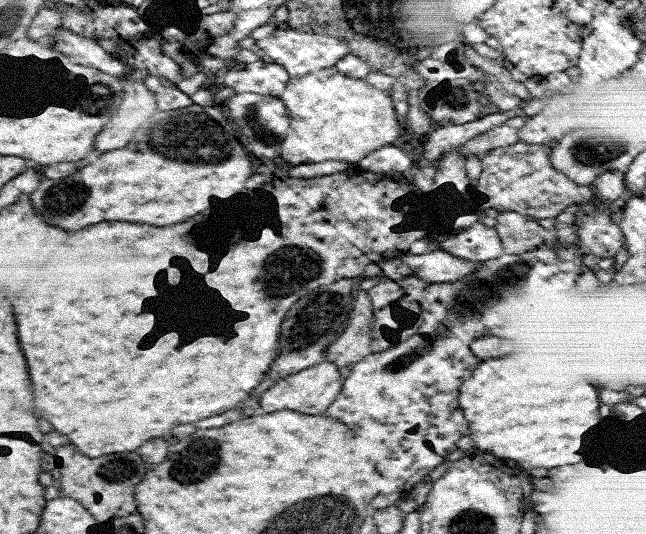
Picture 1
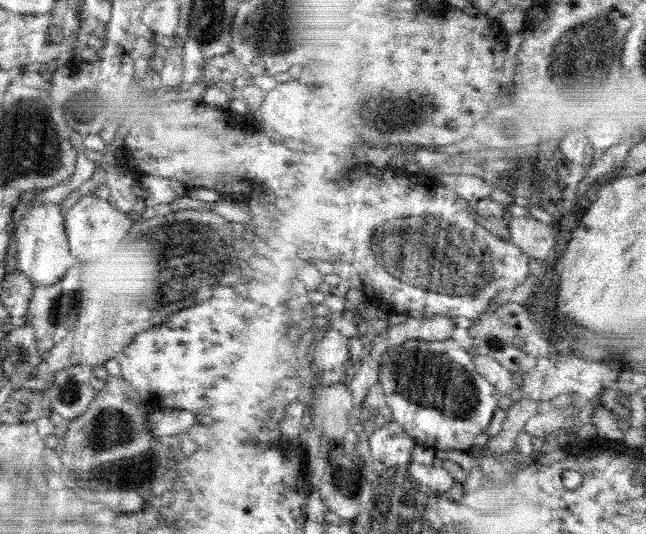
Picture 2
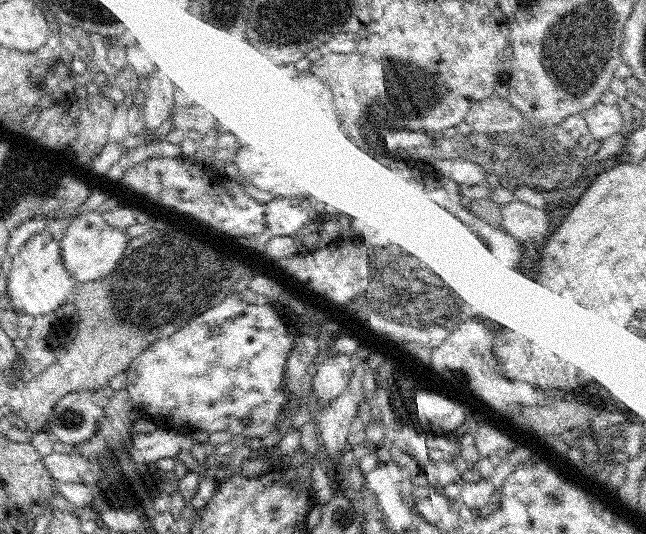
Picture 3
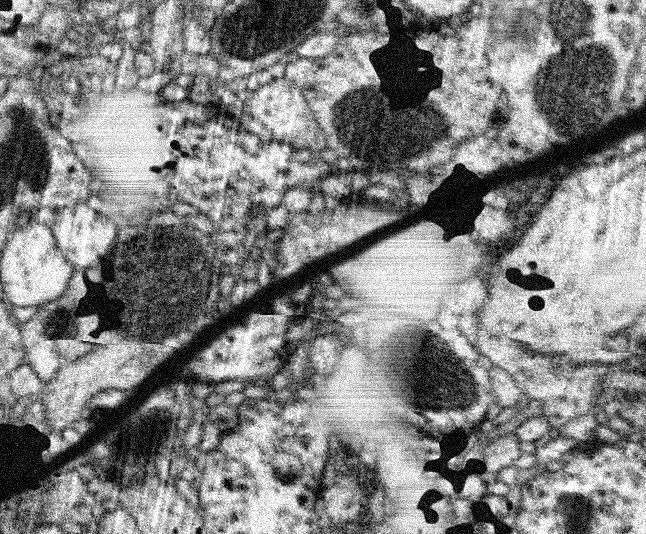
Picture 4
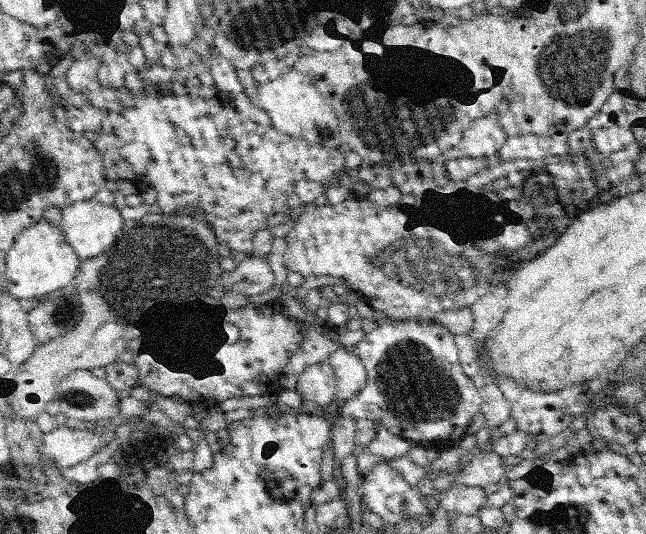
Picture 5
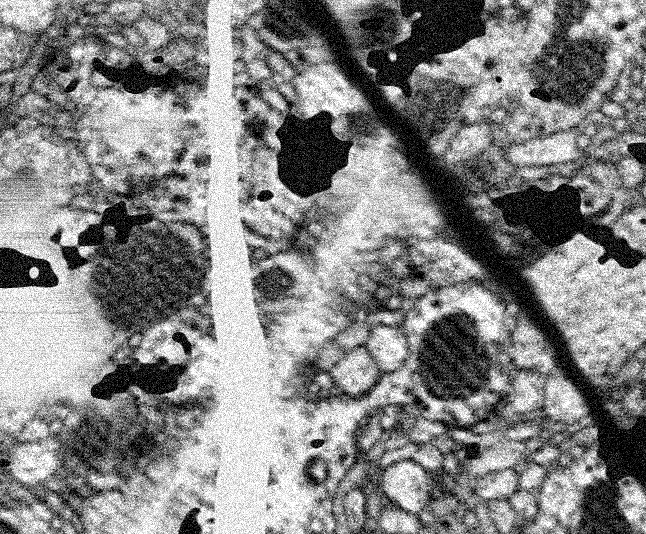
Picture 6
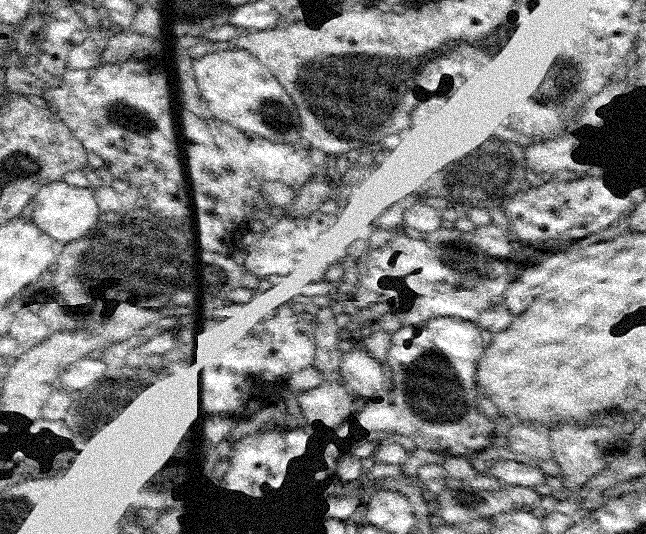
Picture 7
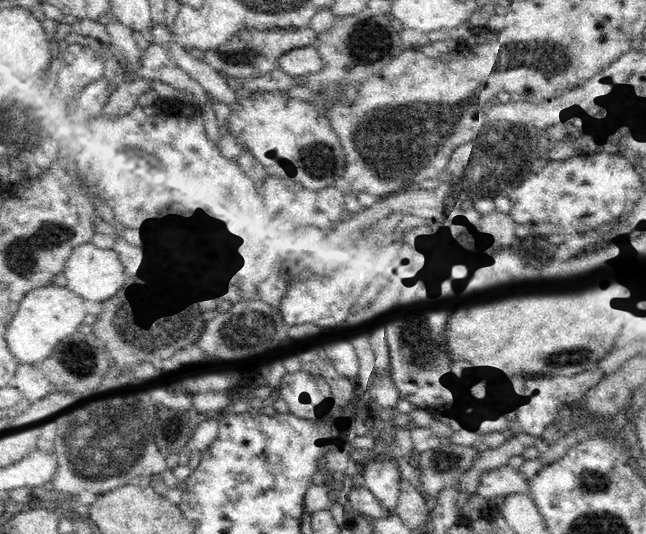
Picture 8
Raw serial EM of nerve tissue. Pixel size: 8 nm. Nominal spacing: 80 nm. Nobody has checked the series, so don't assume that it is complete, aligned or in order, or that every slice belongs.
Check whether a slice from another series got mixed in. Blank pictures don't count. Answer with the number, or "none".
1

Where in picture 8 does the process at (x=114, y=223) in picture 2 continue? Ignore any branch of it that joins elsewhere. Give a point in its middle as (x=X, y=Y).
(x=97, y=276)

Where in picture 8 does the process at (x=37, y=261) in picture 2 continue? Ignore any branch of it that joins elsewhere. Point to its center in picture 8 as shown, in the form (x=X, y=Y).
(x=49, y=313)

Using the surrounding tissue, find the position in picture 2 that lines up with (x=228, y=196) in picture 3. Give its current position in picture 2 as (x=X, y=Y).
(x=252, y=139)

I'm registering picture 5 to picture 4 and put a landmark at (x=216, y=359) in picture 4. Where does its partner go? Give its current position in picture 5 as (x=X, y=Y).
(x=213, y=381)

